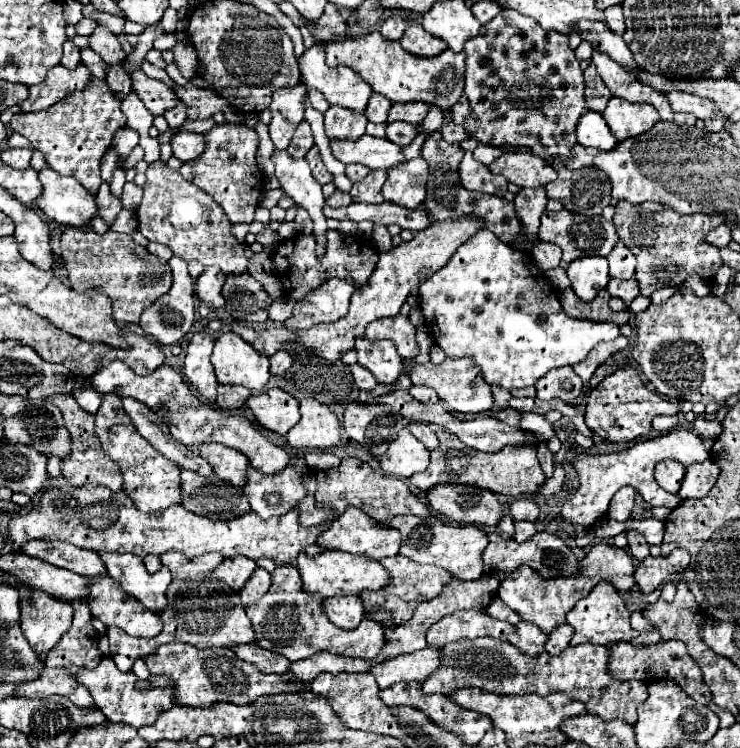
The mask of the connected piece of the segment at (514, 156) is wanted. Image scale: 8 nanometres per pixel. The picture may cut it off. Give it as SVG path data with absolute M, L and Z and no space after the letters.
M503 153L489 169L519 187L541 187L557 177L551 163L531 153Z

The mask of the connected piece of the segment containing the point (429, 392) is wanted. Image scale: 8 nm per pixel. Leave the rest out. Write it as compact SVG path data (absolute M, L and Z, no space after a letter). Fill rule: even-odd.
M411 387L409 393L413 395L415 401L419 401L419 403L423 403L423 405L433 405L433 403L439 401L437 393L435 393L433 389L429 389L429 387Z

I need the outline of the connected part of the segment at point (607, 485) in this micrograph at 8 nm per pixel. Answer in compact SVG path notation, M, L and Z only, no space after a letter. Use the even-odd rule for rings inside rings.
M675 429L671 433L665 433L661 437L655 437L655 439L649 439L649 441L643 441L643 443L637 443L633 445L631 449L625 449L625 451L592 455L581 453L577 455L573 460L573 465L577 472L580 486L575 493L573 499L569 499L565 505L563 505L563 511L561 515L571 521L571 523L579 523L579 525L585 525L585 527L591 527L597 519L605 517L607 513L607 507L609 507L609 501L612 500L614 494L623 486L631 485L635 487L641 497L651 505L651 507L669 507L669 509L675 509L681 499L679 495L673 495L673 493L667 493L665 489L661 489L653 477L653 467L655 463L663 461L663 459L677 459L679 463L703 463L705 459L709 457L707 449L703 447L703 441L699 435L695 435L693 431L689 429Z

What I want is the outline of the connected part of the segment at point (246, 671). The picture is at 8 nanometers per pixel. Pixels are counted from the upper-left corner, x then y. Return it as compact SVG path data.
M167 643L153 655L145 657L145 661L151 675L169 675L175 685L177 703L191 707L211 707L221 701L247 705L261 695L297 693L297 685L305 685L289 671L283 675L261 673L253 665L235 657L233 649L197 649L187 643Z

